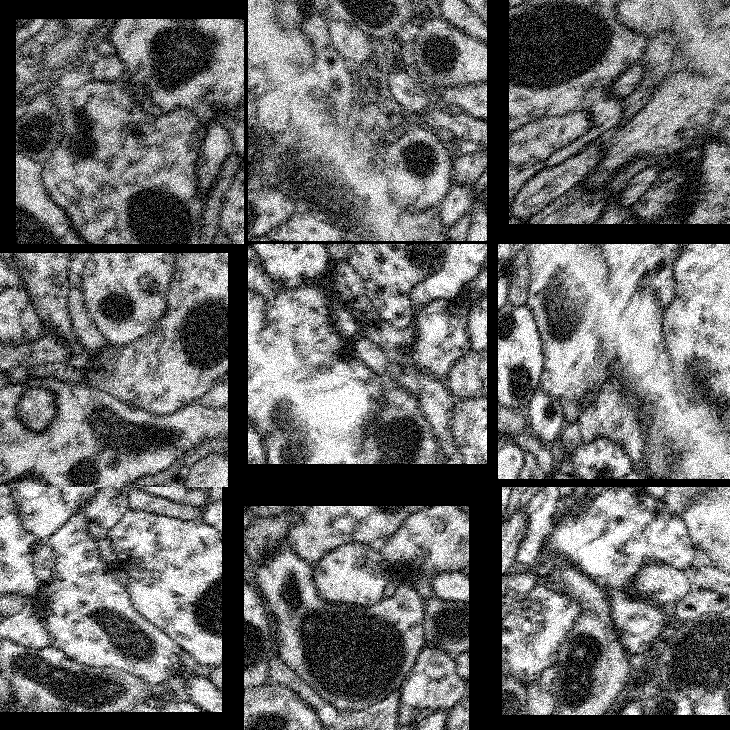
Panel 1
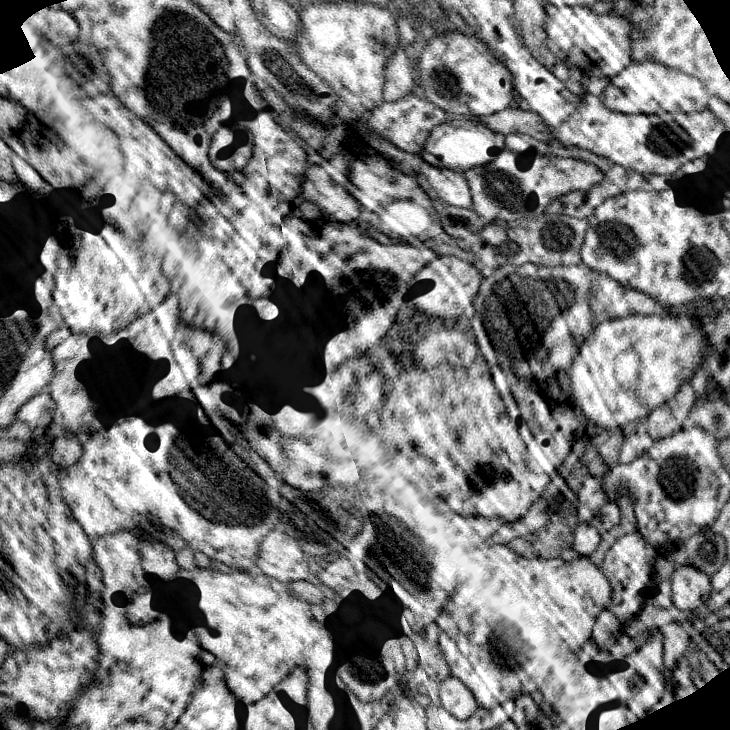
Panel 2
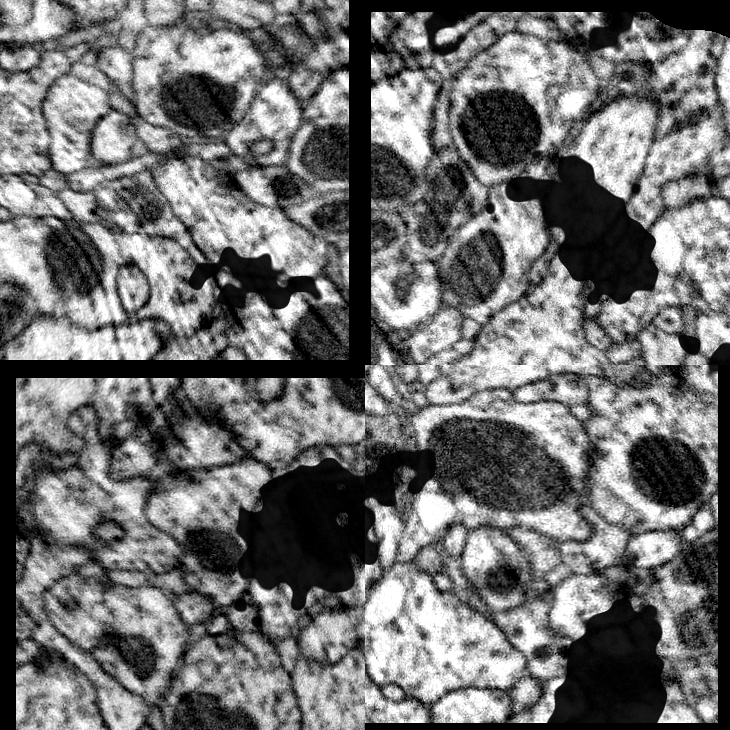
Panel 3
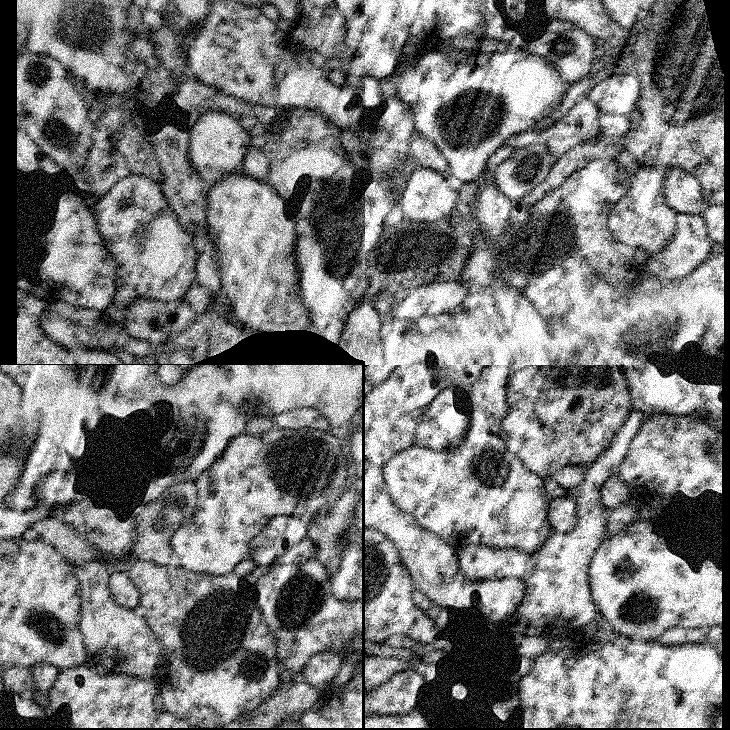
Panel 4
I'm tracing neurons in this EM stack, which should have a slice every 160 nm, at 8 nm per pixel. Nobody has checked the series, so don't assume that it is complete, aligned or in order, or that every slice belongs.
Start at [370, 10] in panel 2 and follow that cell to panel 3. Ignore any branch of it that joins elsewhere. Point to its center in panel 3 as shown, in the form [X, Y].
[112, 142]

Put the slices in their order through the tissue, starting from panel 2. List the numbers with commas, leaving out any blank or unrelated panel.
2, 3, 4, 1

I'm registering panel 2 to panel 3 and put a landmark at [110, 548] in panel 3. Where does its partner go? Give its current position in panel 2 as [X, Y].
[90, 328]

